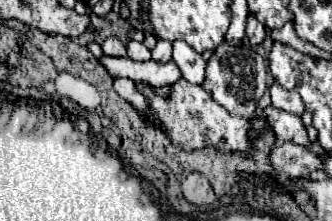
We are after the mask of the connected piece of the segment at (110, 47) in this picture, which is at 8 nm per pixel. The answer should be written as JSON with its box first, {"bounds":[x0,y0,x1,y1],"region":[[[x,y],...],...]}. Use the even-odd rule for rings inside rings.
{"bounds":[102,37,126,57],"region":[[[108,37],[102,43],[102,51],[104,55],[112,55],[112,57],[126,57],[126,45],[118,37]]]}

